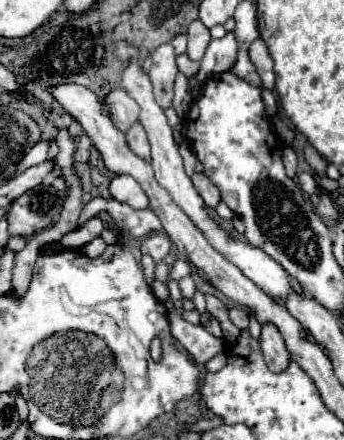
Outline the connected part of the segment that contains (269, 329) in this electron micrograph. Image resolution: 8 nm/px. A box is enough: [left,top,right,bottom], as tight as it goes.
[260,324,290,372]

